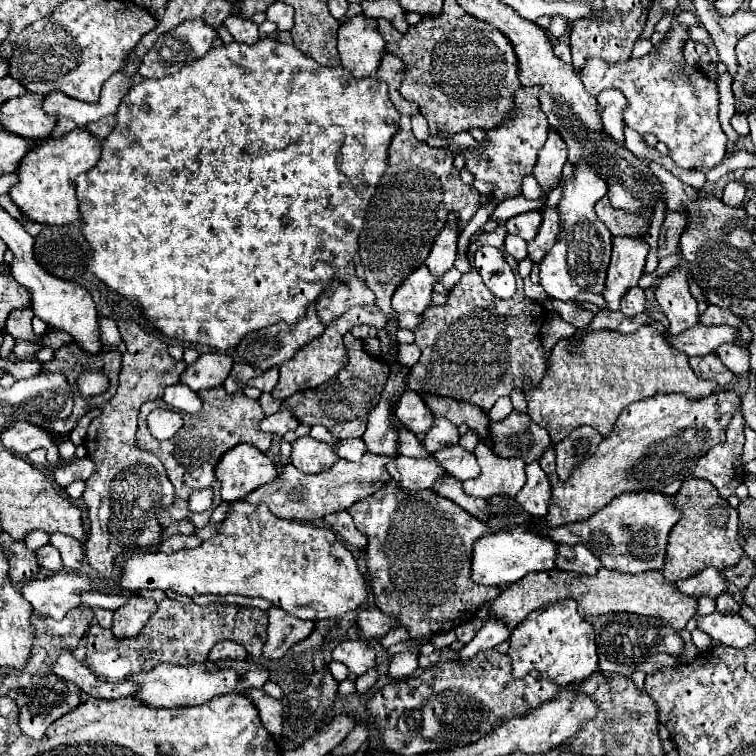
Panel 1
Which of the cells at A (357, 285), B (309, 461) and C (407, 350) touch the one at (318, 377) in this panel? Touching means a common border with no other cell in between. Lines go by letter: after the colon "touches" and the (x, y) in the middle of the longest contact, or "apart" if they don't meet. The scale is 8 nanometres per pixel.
A: touches (334, 318)
B: apart
C: apart

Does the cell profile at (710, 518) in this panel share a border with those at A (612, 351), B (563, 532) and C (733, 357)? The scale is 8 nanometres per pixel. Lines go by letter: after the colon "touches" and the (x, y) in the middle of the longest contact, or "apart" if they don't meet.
A: apart
B: touches (671, 530)
C: apart

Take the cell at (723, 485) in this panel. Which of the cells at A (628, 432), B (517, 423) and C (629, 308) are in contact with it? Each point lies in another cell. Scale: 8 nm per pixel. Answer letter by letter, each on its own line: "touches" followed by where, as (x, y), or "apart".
A: touches (715, 445)
B: apart
C: apart

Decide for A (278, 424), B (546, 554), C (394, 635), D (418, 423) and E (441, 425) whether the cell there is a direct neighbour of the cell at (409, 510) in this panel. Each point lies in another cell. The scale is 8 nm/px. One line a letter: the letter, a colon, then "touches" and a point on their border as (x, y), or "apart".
A: apart
B: touches (472, 560)
C: touches (407, 630)
D: apart
E: apart

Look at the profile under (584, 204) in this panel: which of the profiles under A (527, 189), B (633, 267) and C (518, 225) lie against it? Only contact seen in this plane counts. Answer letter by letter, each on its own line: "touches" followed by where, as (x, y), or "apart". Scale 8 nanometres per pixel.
A: apart
B: touches (608, 265)
C: apart

